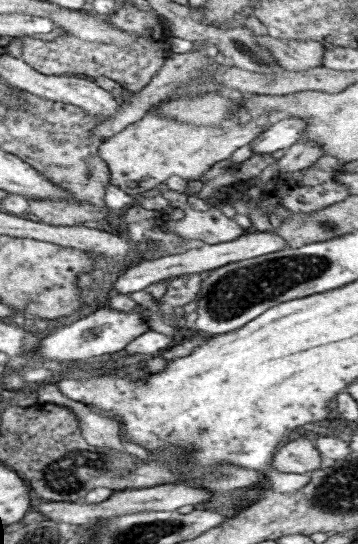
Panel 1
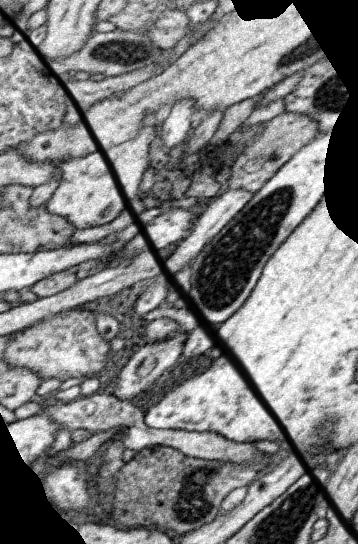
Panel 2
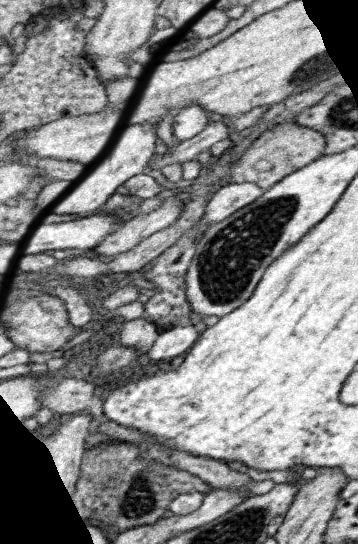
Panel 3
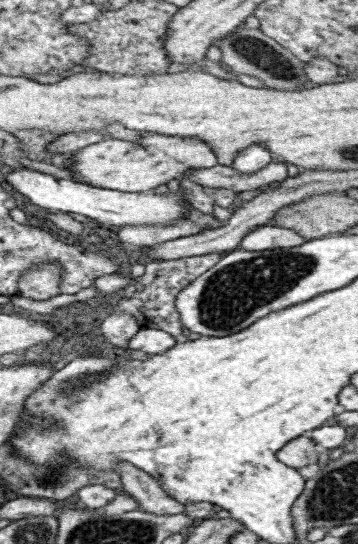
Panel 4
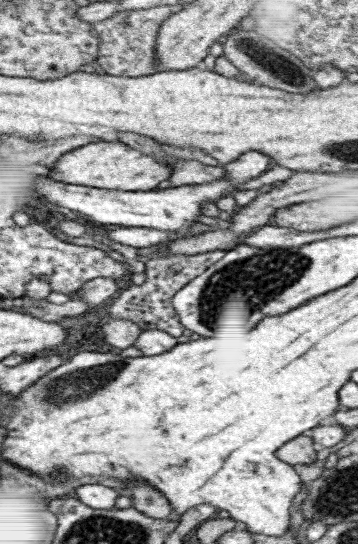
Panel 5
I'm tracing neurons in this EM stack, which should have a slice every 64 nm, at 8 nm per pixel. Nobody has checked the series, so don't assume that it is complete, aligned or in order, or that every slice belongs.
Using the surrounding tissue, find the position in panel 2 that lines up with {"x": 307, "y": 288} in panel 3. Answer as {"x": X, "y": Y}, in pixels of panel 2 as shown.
{"x": 310, "y": 275}

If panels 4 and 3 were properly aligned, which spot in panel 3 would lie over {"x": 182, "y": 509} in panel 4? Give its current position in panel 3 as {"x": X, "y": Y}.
{"x": 274, "y": 485}

